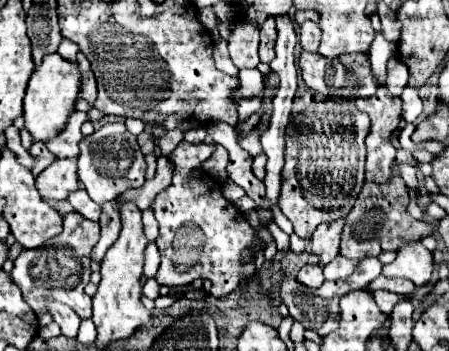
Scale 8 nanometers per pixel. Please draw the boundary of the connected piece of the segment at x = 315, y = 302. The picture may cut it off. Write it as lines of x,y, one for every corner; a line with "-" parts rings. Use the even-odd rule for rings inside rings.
286,277
280,283
280,297
286,303
290,315
300,321
306,329
318,331
320,335
338,329
340,309
338,301
350,291
350,283
328,281
326,287
308,289
300,285
294,277

